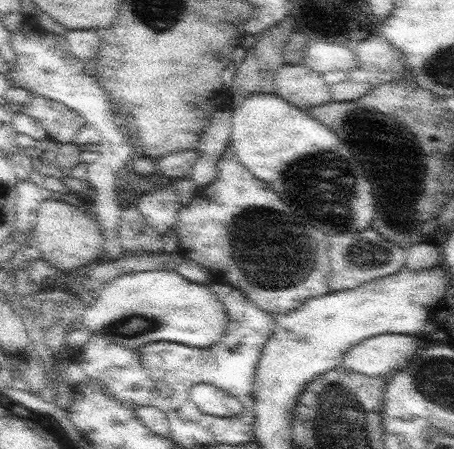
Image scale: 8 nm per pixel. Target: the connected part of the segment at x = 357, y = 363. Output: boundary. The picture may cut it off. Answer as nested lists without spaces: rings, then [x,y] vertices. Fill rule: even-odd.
[[[385,334],[371,336],[349,348],[341,358],[341,368],[349,368],[369,378],[389,378],[397,370],[403,370],[413,356],[423,348],[423,336]]]

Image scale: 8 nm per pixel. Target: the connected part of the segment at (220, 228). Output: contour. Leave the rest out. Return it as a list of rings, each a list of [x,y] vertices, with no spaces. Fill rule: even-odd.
[[[227,146],[219,160],[217,178],[205,188],[197,188],[191,204],[181,206],[175,224],[175,232],[179,236],[177,252],[185,260],[193,260],[205,266],[213,282],[237,288],[265,312],[293,312],[301,308],[309,298],[327,296],[331,264],[325,236],[295,216],[265,182],[251,176],[249,170],[237,160],[239,158]]]

